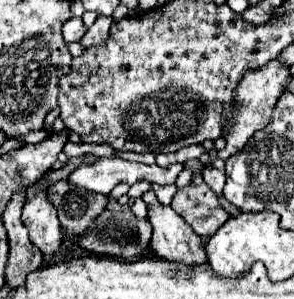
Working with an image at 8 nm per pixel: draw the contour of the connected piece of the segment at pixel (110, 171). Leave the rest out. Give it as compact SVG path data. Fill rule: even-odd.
M99 159L93 165L79 165L71 175L69 183L81 185L93 193L111 193L111 189L119 183L133 185L137 181L149 181L157 185L171 185L183 171L183 163L175 163L169 167L159 165L143 165L125 159Z

